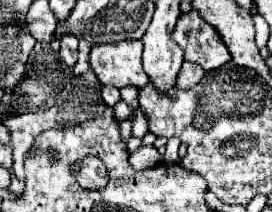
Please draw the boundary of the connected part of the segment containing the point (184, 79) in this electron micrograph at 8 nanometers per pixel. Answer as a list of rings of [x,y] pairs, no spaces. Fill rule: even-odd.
[[[184,61],[178,71],[178,77],[176,77],[176,87],[190,89],[192,85],[196,85],[200,81],[200,77],[204,77],[204,69],[200,69],[200,65],[192,65],[192,63]]]

